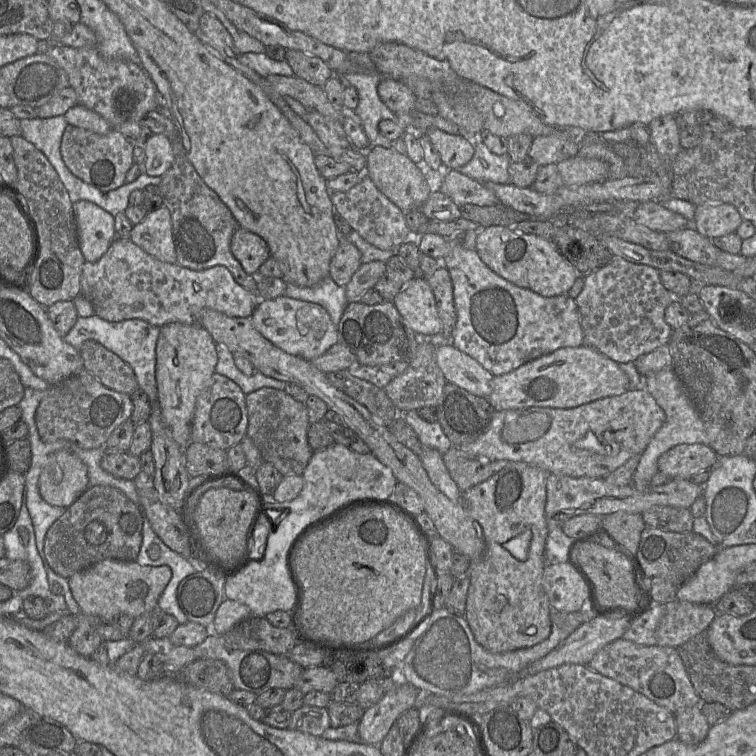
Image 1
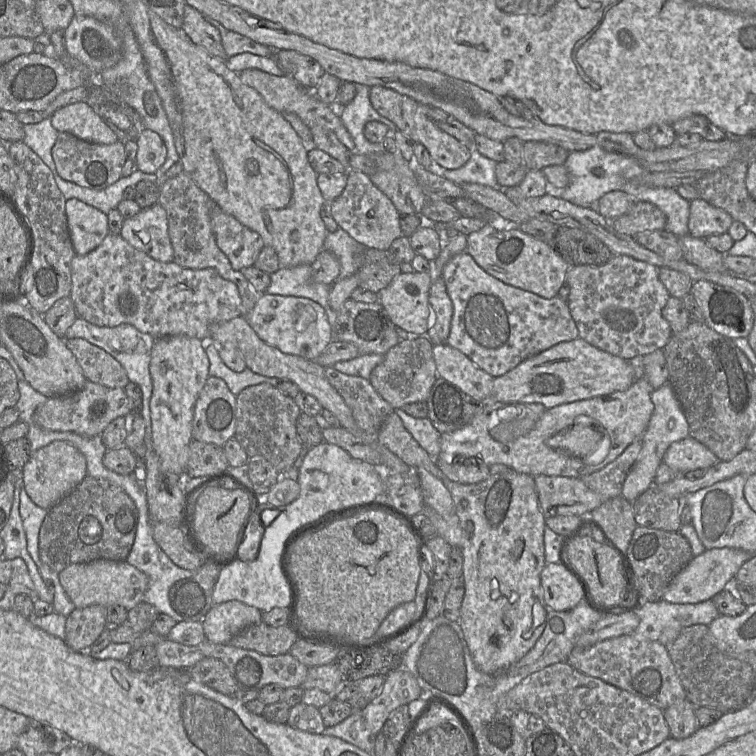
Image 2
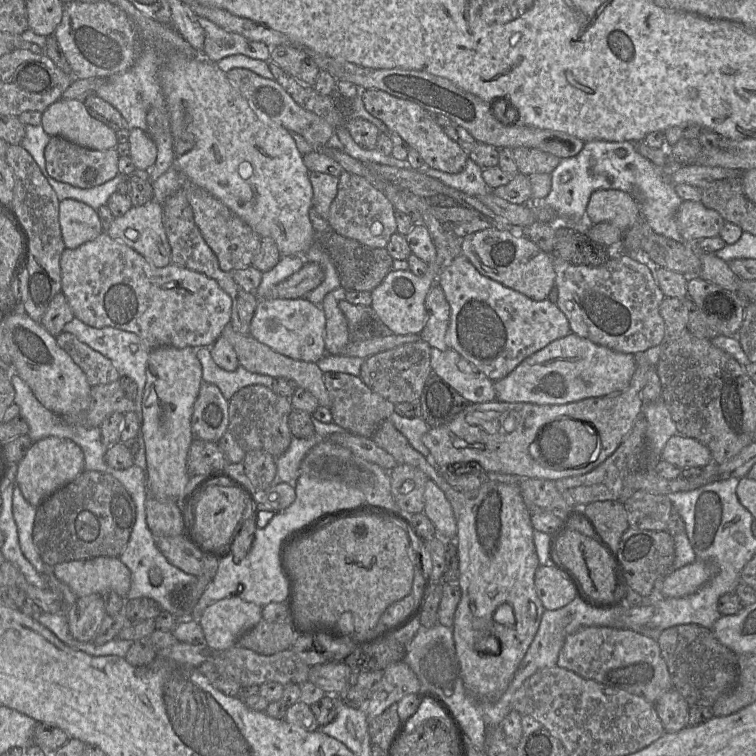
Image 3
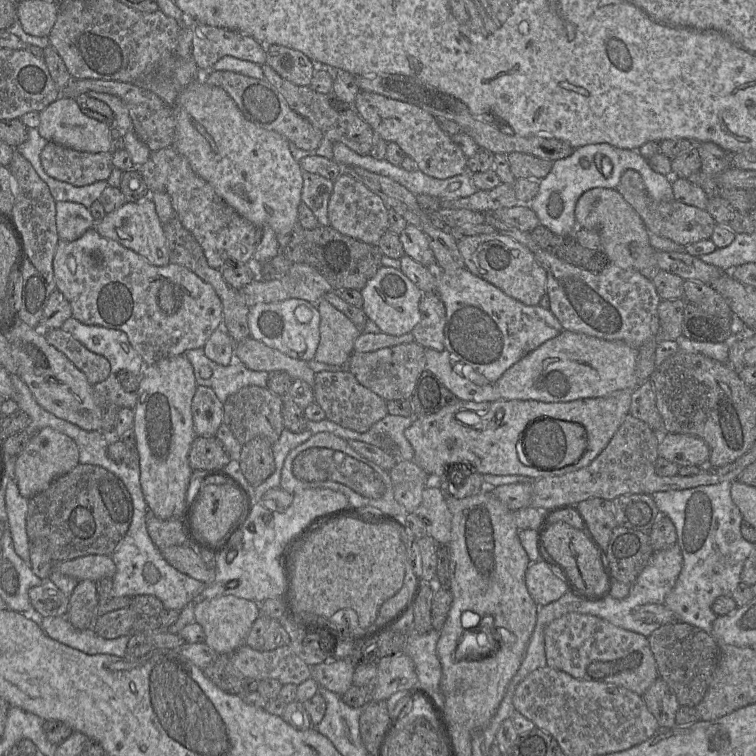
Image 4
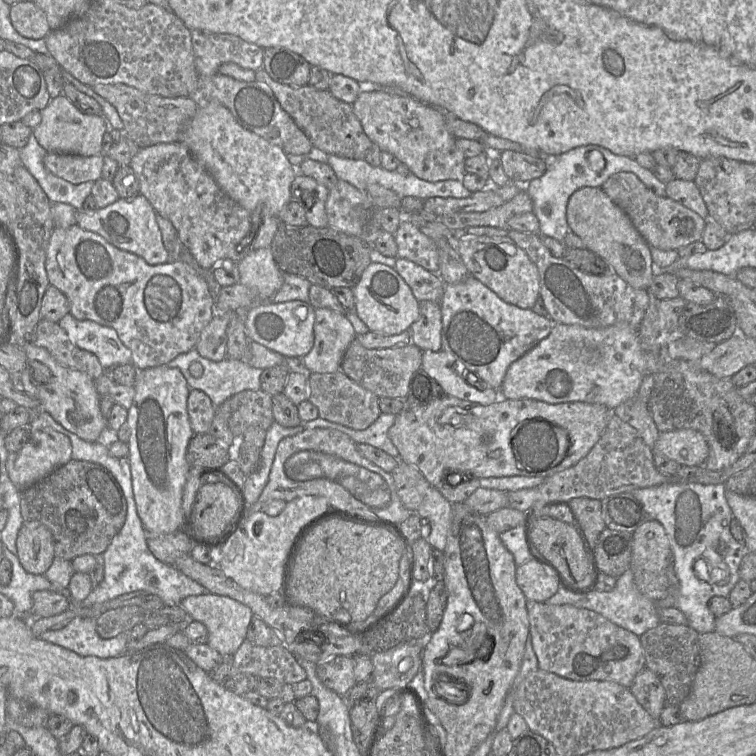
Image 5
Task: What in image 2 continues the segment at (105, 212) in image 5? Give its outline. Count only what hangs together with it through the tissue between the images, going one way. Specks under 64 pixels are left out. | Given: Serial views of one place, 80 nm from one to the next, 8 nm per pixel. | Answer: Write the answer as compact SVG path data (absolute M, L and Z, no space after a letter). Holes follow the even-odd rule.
M159 203L124 219L119 235L154 260L169 263L174 259L174 250L168 233L167 213Z

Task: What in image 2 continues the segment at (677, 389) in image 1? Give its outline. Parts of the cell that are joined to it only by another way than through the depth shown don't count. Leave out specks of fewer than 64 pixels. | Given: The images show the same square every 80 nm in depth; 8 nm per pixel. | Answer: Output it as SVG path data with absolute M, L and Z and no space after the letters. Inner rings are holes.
M669 383L653 390L651 399L654 411L642 436L642 451L626 477L620 495L630 503L633 503L637 497L654 485L656 472L663 463L663 456L669 446L673 442L690 437L688 422Z

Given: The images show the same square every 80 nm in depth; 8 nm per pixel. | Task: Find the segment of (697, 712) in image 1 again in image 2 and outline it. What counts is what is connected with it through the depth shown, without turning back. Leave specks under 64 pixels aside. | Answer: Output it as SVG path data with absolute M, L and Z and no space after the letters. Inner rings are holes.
M687 699L677 701L666 708L663 714L669 727L670 736L673 738L688 738L700 728L694 713L694 706Z

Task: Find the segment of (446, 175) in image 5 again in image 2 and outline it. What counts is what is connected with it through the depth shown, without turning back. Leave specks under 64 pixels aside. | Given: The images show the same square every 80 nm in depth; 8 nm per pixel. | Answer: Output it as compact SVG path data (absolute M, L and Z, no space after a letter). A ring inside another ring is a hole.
M372 86L369 98L372 106L379 114L392 121L397 131L400 131L414 142L424 145L432 159L441 167L458 169L463 167L469 160L470 149L452 135L439 129L435 122L427 116L423 105L420 105L414 99L381 86Z

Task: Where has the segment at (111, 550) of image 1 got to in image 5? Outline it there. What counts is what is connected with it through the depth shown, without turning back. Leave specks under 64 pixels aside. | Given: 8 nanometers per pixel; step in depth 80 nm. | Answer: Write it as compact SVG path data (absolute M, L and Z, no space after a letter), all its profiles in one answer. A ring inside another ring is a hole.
M70 460L50 475L20 491L20 510L24 522L39 522L46 526L54 540L55 557L73 560L85 554L102 555L122 529L127 514L127 500L114 475L100 464Z

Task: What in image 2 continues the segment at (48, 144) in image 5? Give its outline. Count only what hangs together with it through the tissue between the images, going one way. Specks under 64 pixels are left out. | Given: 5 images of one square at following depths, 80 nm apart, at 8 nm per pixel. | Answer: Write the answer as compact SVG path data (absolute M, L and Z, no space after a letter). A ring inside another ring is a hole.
M86 101L76 102L57 109L50 116L58 132L68 132L75 137L95 144L112 144L119 139L103 119Z

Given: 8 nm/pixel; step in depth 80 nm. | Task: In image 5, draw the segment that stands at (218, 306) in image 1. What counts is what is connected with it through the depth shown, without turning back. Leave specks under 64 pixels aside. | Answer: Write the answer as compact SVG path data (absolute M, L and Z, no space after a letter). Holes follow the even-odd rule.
M76 224L68 228L54 227L46 252L45 268L50 285L57 287L68 299L70 304L70 313L78 320L90 320L100 325L113 328L117 332L123 344L131 350L132 364L138 370L166 365L181 353L195 349L202 330L210 323L216 313L216 299L212 295L208 284L204 278L197 274L187 264L171 260L160 265L149 265L143 258L136 254L121 250L110 244L100 235L84 230Z

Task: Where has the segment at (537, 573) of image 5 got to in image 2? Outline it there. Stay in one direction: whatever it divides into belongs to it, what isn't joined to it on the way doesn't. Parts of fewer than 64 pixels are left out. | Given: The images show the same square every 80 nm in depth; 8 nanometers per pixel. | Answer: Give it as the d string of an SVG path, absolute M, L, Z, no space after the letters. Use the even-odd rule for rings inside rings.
M561 563L546 564L540 575L545 603L555 611L566 611L583 601L583 588Z

